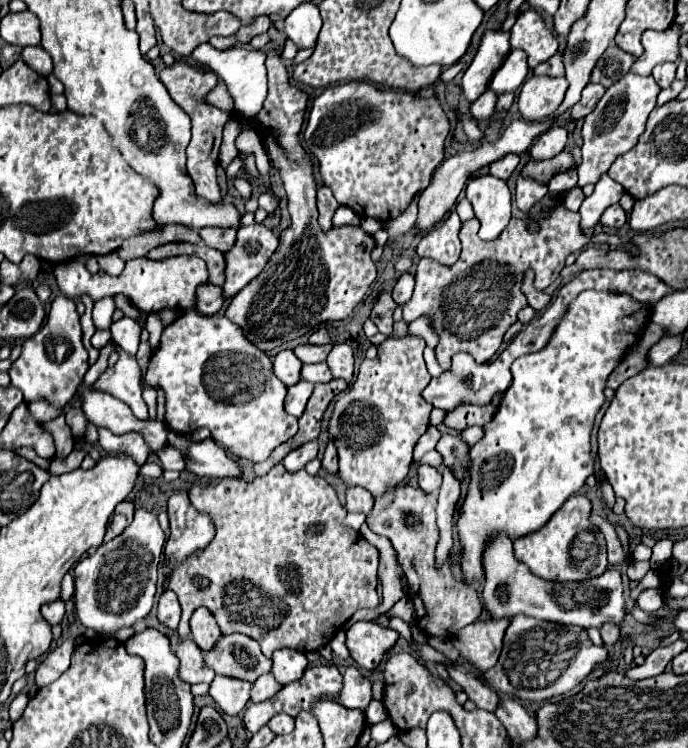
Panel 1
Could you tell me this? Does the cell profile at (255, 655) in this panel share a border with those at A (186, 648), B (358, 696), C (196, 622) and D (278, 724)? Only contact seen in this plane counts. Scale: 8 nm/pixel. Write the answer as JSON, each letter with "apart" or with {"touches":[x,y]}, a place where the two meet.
{"A":{"touches":[207,664]},"B":"apart","C":{"touches":[213,646]},"D":"apart"}

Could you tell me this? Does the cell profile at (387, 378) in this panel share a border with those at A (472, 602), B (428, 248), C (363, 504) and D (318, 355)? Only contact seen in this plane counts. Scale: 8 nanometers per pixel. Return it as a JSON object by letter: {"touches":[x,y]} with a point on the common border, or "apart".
{"A":{"touches":[387,488]},"B":"apart","C":{"touches":[362,487]},"D":"apart"}

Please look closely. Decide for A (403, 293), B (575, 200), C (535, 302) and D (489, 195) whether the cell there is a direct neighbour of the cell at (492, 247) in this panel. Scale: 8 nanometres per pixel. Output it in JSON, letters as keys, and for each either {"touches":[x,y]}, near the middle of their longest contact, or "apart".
{"A":{"touches":[413,291]},"B":{"touches":[570,209]},"C":{"touches":[533,283]},"D":{"touches":[479,228]}}

